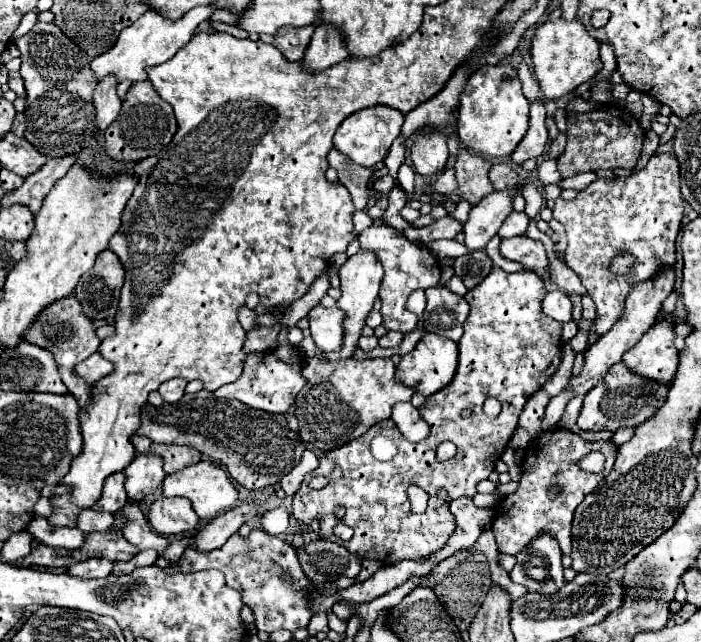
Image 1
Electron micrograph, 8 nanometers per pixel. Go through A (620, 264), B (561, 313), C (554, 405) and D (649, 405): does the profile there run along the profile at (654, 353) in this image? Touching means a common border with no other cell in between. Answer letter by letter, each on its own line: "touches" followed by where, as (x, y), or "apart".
A: apart
B: apart
C: apart
D: touches (642, 376)

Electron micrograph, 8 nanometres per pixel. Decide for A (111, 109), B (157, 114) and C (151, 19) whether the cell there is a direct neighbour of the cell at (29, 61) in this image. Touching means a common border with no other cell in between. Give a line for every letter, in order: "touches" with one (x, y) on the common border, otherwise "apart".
A: touches (94, 108)
B: touches (103, 138)
C: touches (93, 70)

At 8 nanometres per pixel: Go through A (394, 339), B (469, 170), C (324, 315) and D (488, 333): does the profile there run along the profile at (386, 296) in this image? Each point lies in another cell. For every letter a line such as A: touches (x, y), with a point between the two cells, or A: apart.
A: touches (397, 330)
B: apart
C: apart
D: apart

